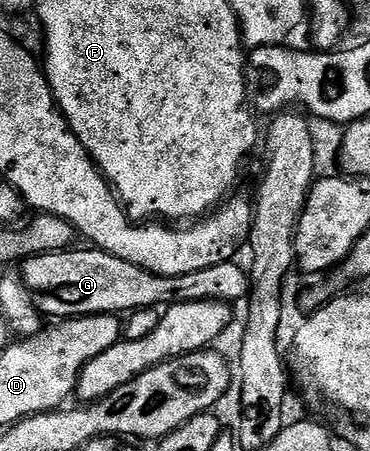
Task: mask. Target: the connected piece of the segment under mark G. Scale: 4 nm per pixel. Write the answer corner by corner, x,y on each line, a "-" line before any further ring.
98,249
87,251
49,251
46,255
32,255
24,258
21,278
24,285
38,296
37,306
44,316
59,315
60,320
72,317
86,317
89,315
114,315
116,313
130,313
140,307
158,308
159,303
170,305
173,303
188,303
189,301
205,301
215,299
218,303
238,304
238,299
246,300
249,295
249,275
246,270
238,267
238,262
213,265
213,269
201,269
201,273
185,273
181,277
165,277
164,275
150,275
145,269
137,265
129,265
129,261
121,261
121,257
113,257
109,253

